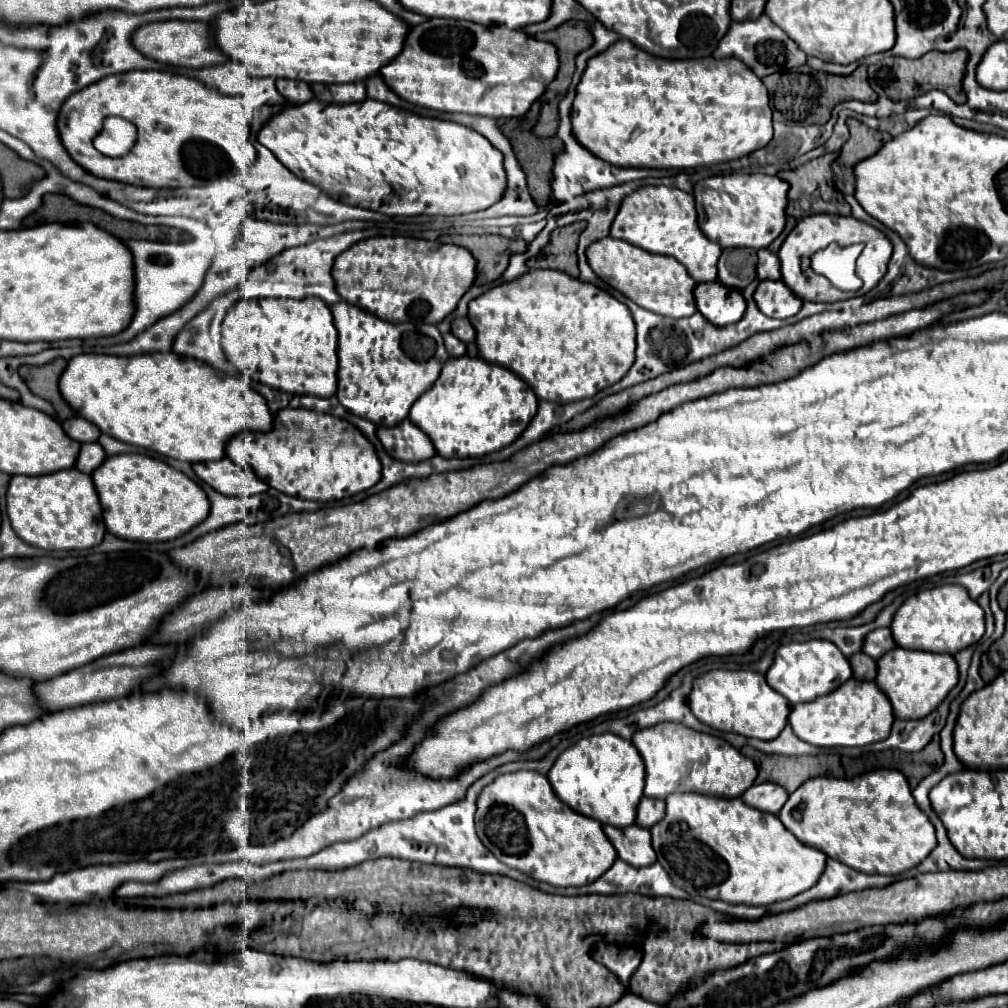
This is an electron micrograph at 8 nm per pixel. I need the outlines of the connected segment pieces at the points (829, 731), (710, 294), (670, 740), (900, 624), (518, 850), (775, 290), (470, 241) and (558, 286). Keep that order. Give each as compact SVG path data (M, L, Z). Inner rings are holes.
M849 679L833 693L811 703L795 705L789 715L789 725L795 735L817 747L865 747L883 741L887 739L887 731L891 731L893 721L895 717L891 703L887 703L887 695L883 695L875 683L857 679Z
M719 281L699 283L693 293L697 301L697 311L715 327L737 323L745 313L745 299L741 291Z
M664 722L641 729L631 741L645 761L645 795L653 799L665 799L671 793L685 791L733 799L741 797L757 777L755 763L741 755L733 745L682 723Z
M941 585L909 597L895 613L891 631L899 647L955 655L955 651L961 651L963 647L969 647L983 637L985 615L979 603L967 595L965 587Z
M517 771L509 775L497 777L491 785L483 789L477 799L477 813L475 813L475 827L483 841L483 845L505 865L531 875L537 881L555 885L555 887L581 887L593 883L615 863L617 851L613 843L601 829L601 823L595 819L587 819L567 807L555 795L549 779L537 771Z
M761 281L753 299L759 311L773 319L793 317L801 309L801 299L797 299L783 281Z
M453 235L447 243L461 245L475 255L477 261L477 279L475 285L495 281L505 271L511 251L507 239L501 235Z
M527 271L515 281L491 287L469 303L467 317L477 331L475 343L479 357L513 371L533 389L539 399L545 401L573 403L593 397L623 379L635 361L635 323L627 305L597 285L579 281L561 271Z

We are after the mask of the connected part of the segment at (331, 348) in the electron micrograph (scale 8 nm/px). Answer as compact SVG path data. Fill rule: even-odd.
M243 299L227 311L221 335L227 359L249 379L295 395L335 395L337 329L321 299Z

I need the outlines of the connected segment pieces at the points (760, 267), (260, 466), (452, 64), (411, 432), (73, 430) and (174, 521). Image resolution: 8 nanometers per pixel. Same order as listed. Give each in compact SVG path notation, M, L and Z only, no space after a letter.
M761 249L757 251L757 279L779 279L779 259L775 253Z
M281 409L275 415L273 429L267 433L239 433L227 445L227 457L241 467L251 467L259 475L259 479L269 483L273 489L307 501L341 501L355 493L367 491L381 479L381 463L377 459L375 447L365 439L365 435L357 427L333 415L307 409Z
M427 19L411 27L399 57L381 69L385 83L405 101L445 113L523 117L559 71L557 47L523 31L483 27L457 19Z
M409 419L395 427L381 427L377 429L379 441L387 441L387 451L395 455L395 459L407 459L407 463L419 463L423 459L431 459L431 455L437 455L431 439L415 425L411 425Z
M81 417L67 419L67 421L63 423L63 431L65 431L71 439L75 439L75 441L79 441L79 443L97 441L99 435L101 435L101 431L99 431L93 423L89 423L87 419L81 419Z
M147 455L107 457L91 477L103 507L105 527L119 539L145 543L169 541L199 525L209 513L209 499L195 481Z

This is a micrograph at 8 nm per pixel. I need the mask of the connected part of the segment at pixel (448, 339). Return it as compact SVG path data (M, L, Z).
M451 333L443 335L443 341L445 341L445 347L447 347L449 357L461 357L461 355L465 355L465 343L459 341L457 337L453 337Z

